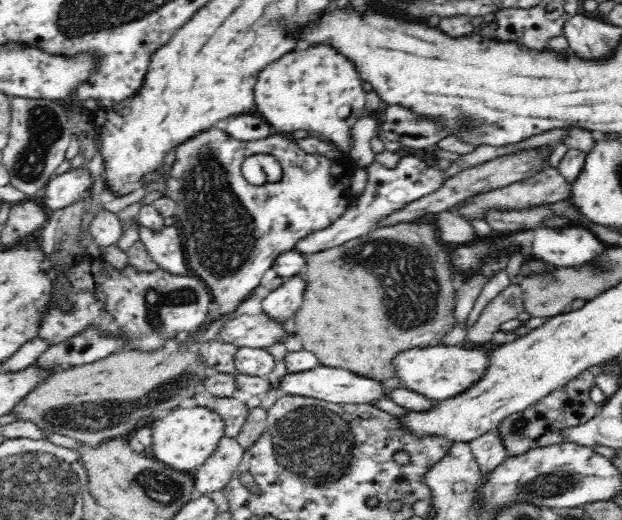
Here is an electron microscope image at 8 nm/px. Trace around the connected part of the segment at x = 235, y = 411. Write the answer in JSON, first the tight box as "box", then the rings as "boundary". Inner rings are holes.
{"box":[192,393,249,438],"boundary":[[[200,393],[192,395],[195,406],[210,408],[224,420],[224,435],[235,438],[246,421],[249,408],[234,397],[206,397]]]}

